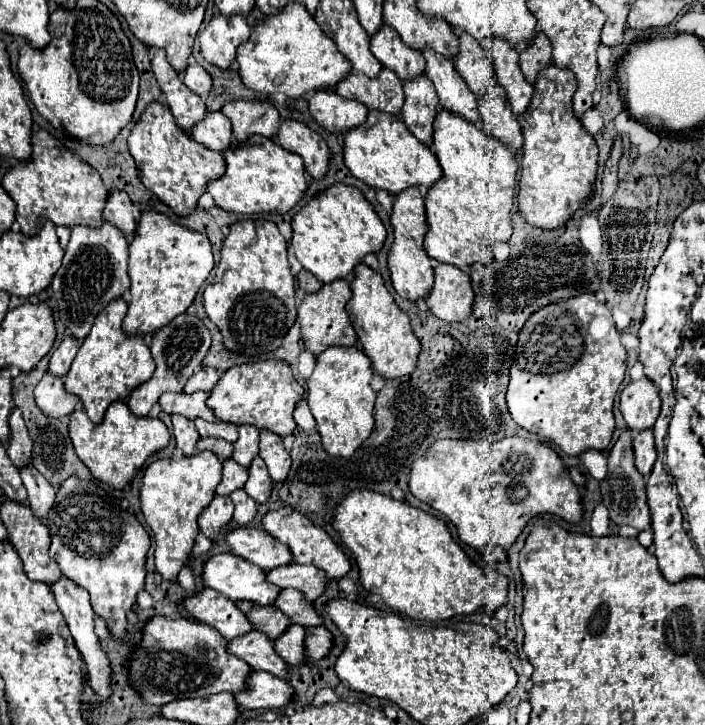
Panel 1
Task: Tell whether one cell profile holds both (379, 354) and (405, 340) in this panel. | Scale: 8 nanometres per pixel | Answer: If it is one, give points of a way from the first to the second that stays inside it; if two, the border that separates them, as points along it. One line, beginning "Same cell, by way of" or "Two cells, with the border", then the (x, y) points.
Same cell, by way of (380, 355)

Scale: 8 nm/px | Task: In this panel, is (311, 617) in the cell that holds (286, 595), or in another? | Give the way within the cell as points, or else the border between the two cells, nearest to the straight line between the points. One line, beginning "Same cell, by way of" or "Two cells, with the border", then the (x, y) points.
Same cell, by way of (299, 607)

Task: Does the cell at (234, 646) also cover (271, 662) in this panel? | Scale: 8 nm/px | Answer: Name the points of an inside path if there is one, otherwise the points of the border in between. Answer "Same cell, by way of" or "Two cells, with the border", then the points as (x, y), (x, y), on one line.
Same cell, by way of (259, 652)

